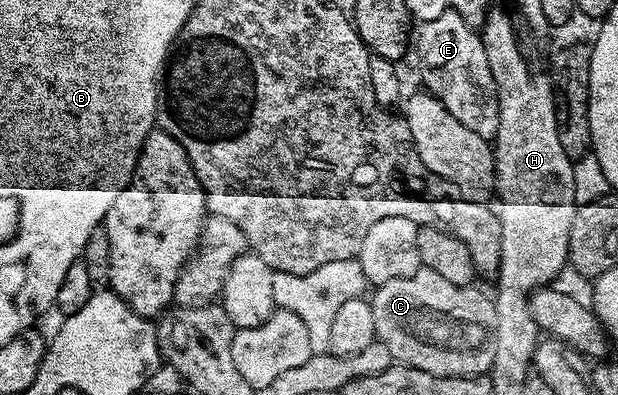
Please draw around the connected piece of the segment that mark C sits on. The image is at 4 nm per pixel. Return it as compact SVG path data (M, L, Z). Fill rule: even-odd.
M421 268L414 275L410 275L406 279L390 279L390 283L375 286L376 294L370 297L372 310L374 311L374 331L376 332L376 340L381 341L386 347L386 351L390 351L393 362L409 365L411 369L418 371L426 371L430 375L438 375L439 377L478 377L487 374L494 363L494 331L496 330L496 307L491 296L488 297L484 293L479 293L476 287L472 285L455 285L447 279L442 279L442 275L434 275L434 271Z

